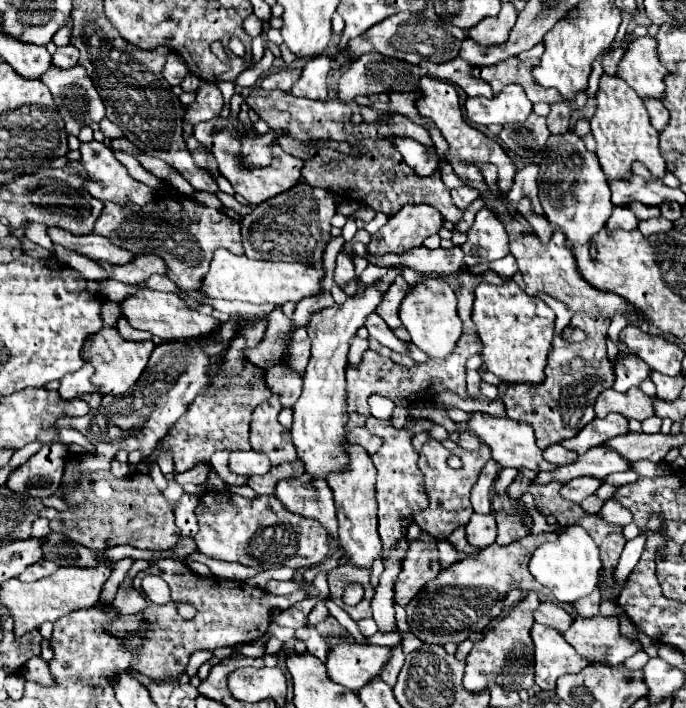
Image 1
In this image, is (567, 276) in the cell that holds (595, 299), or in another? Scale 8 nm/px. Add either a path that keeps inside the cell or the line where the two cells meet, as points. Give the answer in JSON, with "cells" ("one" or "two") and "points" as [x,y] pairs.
{"cells":"one","points":[[581,289]]}

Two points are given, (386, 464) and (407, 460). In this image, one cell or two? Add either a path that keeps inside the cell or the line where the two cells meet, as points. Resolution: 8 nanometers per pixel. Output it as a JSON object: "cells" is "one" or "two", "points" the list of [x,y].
{"cells":"one","points":[[398,464]]}

